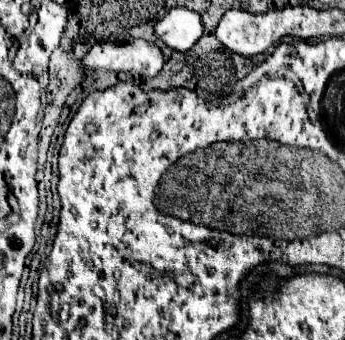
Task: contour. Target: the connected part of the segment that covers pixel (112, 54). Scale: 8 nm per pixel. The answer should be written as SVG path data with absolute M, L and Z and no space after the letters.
M134 40L126 44L100 42L90 48L82 64L94 70L136 72L142 76L156 76L164 66L162 50L148 40Z

